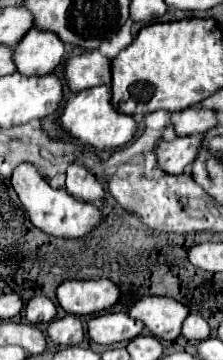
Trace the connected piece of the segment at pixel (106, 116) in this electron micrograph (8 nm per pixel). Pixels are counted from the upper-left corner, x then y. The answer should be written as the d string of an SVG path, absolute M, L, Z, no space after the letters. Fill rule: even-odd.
M110 86L88 88L88 90L82 90L80 94L72 96L72 100L66 102L66 108L62 112L62 124L78 142L90 144L98 150L126 146L134 138L134 132L138 128L138 122L134 120L134 116L128 116L112 106Z

